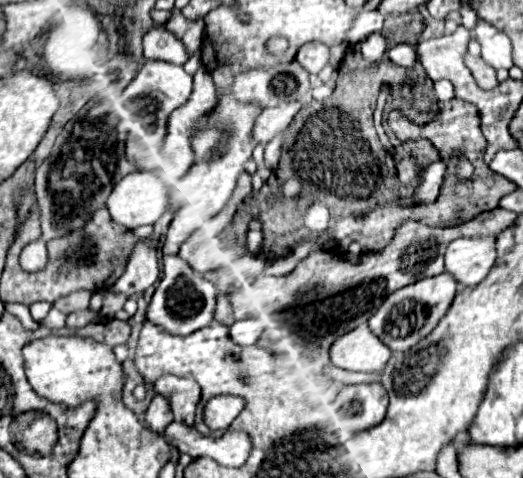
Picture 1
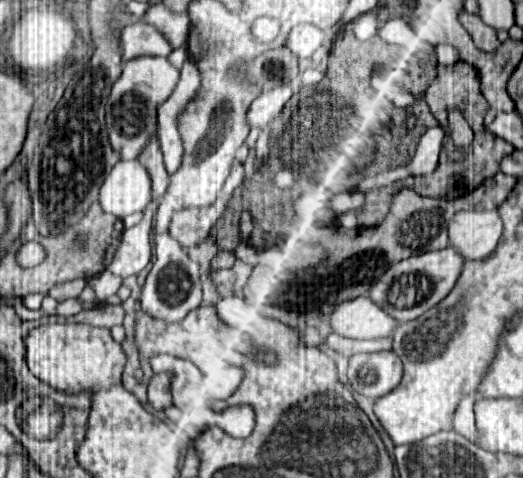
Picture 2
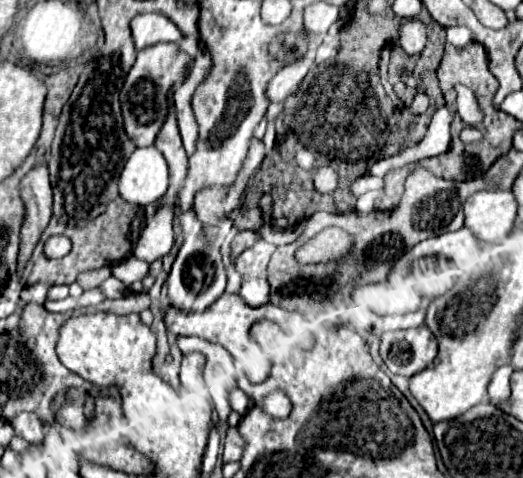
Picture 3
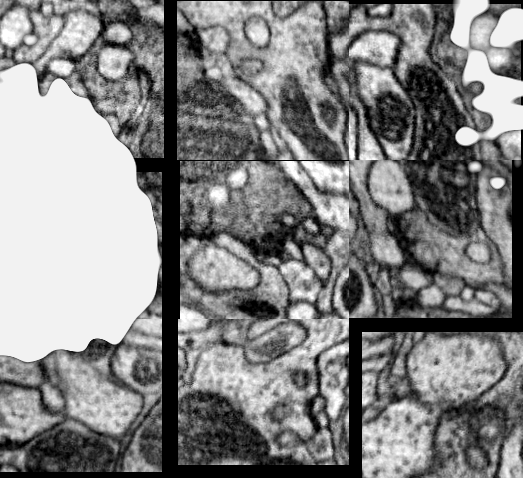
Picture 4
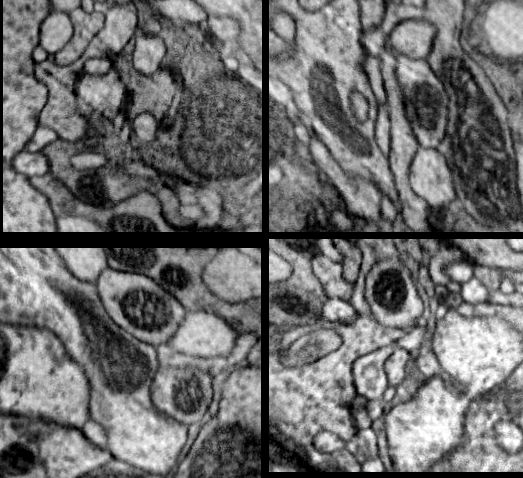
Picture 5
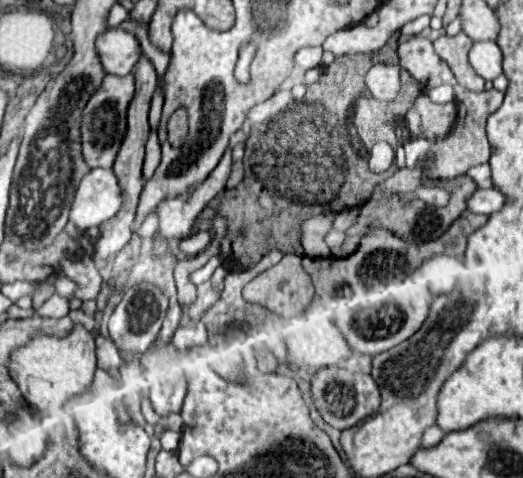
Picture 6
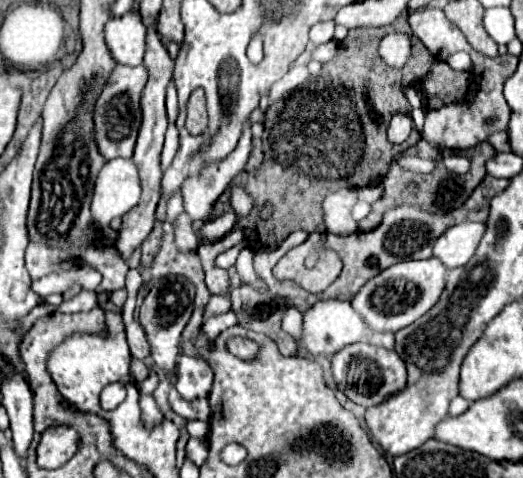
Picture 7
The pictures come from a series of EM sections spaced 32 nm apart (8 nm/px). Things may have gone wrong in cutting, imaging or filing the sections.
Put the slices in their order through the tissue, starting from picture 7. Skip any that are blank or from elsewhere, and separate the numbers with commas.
7, 6, 5, 4, 3, 2, 1

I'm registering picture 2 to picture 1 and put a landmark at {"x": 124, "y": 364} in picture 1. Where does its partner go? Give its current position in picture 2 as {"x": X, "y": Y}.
{"x": 121, "y": 348}

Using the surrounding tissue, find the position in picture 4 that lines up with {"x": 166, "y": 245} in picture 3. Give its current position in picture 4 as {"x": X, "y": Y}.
{"x": 374, "y": 255}

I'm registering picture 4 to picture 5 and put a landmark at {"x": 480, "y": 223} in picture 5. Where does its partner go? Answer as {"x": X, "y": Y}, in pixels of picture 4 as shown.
{"x": 442, "y": 234}

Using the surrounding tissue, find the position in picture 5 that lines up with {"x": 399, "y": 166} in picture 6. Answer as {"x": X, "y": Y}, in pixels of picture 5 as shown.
{"x": 126, "y": 135}

